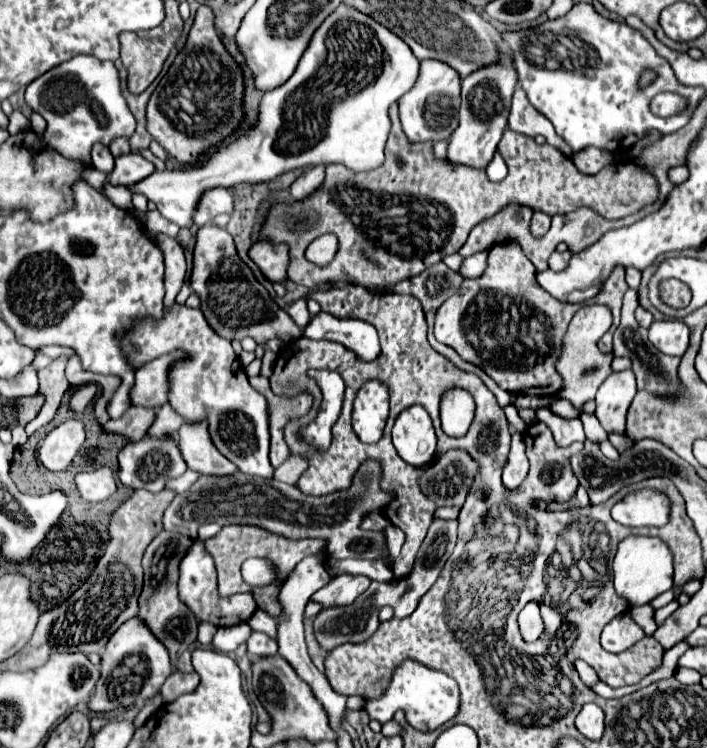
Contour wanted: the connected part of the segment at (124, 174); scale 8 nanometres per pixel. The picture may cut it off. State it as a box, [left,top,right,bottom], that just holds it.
[108,154,154,186]

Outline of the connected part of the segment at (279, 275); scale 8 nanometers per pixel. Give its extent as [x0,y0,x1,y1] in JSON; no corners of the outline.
[248,244,288,280]

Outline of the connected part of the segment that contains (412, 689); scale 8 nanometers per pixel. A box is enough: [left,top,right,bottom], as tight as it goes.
[364,660,460,732]

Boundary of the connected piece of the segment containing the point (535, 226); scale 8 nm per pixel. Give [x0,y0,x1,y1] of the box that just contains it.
[530,210,550,236]

